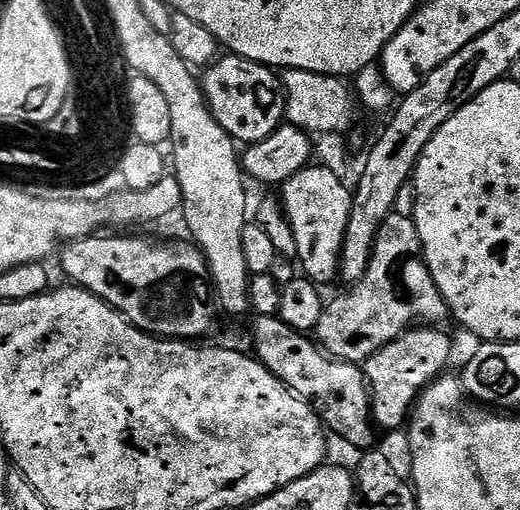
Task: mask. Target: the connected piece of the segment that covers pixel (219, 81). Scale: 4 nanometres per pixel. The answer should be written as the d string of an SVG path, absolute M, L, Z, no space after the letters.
M234 55L220 56L214 65L206 70L207 74L202 74L201 84L203 93L207 96L207 106L211 108L211 114L225 127L225 131L236 142L255 145L261 139L269 139L273 131L277 131L279 126L284 124L287 115L287 94L283 92L283 82L280 74L256 61L250 61L244 57Z

